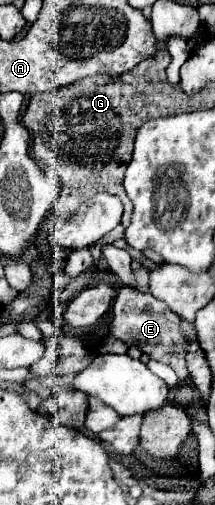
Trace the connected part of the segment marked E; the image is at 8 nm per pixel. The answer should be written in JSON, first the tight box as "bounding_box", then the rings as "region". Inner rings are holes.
{"bounding_box":[110,289,190,381],"region":[[[120,289],[112,307],[112,315],[114,319],[110,333],[114,339],[126,343],[128,347],[138,347],[152,359],[170,365],[178,373],[180,381],[186,381],[190,377],[186,369],[186,343],[180,331],[180,317],[174,315],[174,311],[170,311],[164,301],[154,299],[150,293]]]}

